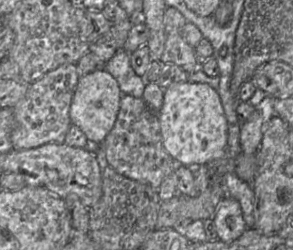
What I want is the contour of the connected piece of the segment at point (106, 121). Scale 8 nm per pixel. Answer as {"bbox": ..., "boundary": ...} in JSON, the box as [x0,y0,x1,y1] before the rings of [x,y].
{"bbox":[70,70,121,146],"boundary":[[[106,70],[95,71],[79,78],[70,106],[70,119],[72,125],[84,132],[90,145],[100,146],[114,127],[121,98],[118,82]]]}

